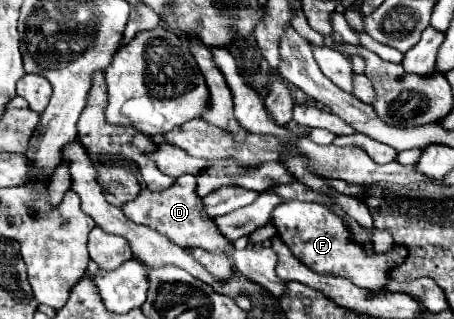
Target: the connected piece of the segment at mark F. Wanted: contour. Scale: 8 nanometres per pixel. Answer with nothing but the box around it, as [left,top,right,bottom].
[272,200,408,294]

